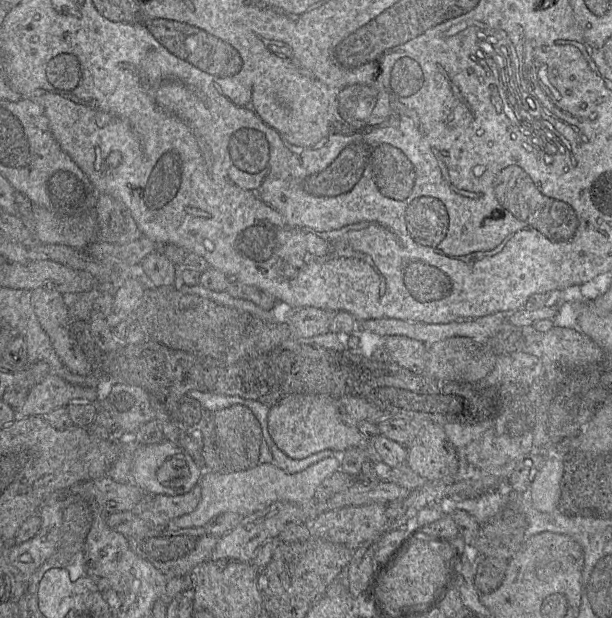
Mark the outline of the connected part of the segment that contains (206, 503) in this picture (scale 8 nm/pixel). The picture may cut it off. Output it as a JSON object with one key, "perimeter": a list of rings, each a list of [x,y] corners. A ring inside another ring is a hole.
{"perimeter":[[[338,456],[318,461],[305,470],[287,474],[274,463],[259,464],[251,469],[233,473],[204,472],[201,475],[201,499],[194,511],[171,520],[167,528],[180,530],[193,527],[204,527],[213,517],[233,512],[245,517],[278,501],[308,504],[314,499],[318,486],[331,474],[340,469]]]}

